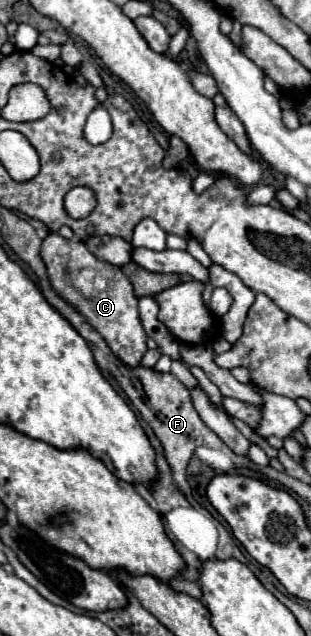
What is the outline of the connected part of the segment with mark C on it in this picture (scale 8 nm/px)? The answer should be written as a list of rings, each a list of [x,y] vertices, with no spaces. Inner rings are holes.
[[[48,233],[42,241],[42,261],[46,265],[52,289],[68,301],[108,343],[112,353],[128,367],[138,367],[146,353],[146,331],[138,313],[138,297],[130,279],[120,267],[98,261],[82,241],[64,239],[58,233]]]

